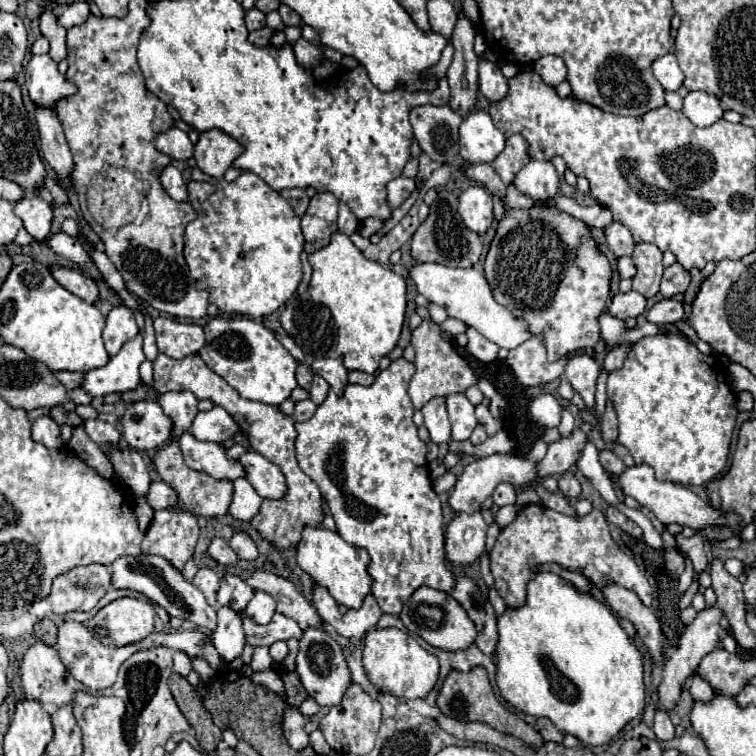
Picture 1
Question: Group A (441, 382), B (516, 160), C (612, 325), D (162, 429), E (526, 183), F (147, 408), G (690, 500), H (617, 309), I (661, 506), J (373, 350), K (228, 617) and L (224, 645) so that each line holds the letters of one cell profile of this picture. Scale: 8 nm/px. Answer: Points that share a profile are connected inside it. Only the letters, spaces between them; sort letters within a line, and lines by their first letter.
A
B
C
D F
E
G I
H
J
K L

